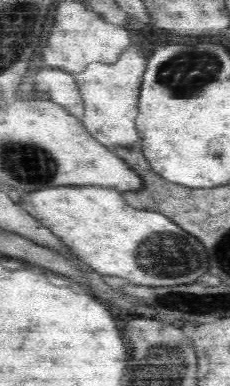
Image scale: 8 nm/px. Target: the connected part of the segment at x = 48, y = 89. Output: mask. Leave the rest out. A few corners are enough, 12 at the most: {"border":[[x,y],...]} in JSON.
{"border":[[59,67],[41,69],[34,87],[83,115],[74,74]]}

